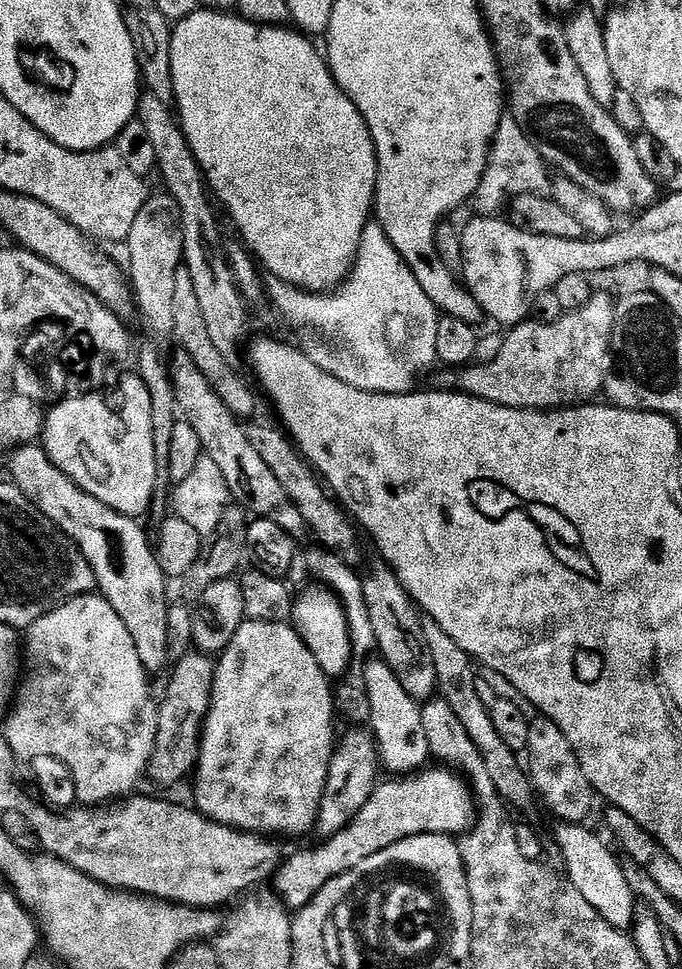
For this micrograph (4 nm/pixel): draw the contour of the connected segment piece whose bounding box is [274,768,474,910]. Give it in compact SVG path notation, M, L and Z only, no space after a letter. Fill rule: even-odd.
M440 768L388 778L385 784L371 789L369 800L340 832L327 837L313 852L296 852L285 859L274 872L274 892L289 909L304 908L316 892L331 879L356 869L364 858L377 854L412 835L428 833L465 833L474 822L474 796L459 775L451 776Z

